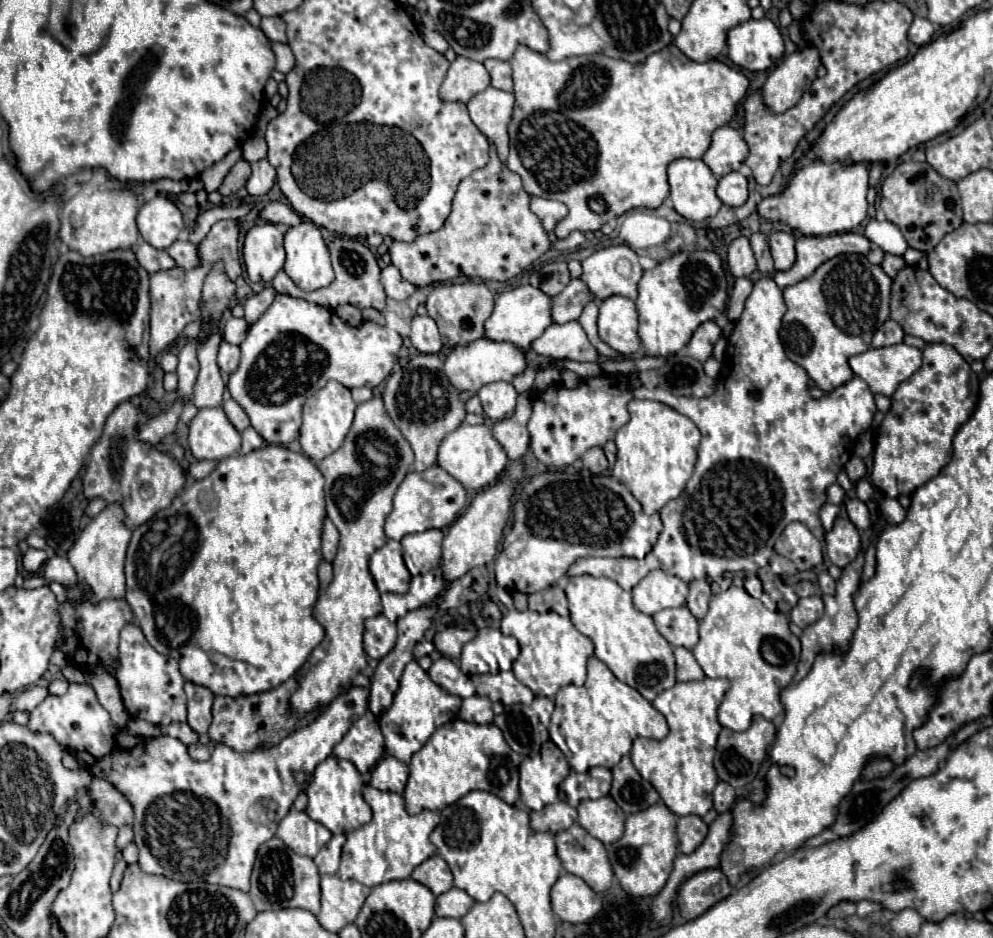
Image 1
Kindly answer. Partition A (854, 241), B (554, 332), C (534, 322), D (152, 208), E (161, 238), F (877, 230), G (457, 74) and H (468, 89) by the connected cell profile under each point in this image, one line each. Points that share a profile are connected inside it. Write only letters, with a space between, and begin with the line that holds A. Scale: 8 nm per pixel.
A
B
C
D E
F
G H

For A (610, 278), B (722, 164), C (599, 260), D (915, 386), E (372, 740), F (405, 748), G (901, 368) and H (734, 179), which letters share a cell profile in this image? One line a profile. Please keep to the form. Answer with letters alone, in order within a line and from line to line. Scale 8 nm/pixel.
A C
B
D
E
F
G
H

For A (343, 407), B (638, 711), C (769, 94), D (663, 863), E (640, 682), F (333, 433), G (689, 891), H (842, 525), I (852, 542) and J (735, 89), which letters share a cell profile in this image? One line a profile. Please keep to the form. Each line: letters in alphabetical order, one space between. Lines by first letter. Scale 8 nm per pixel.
A F
B
C
D
E
G
H I
J

